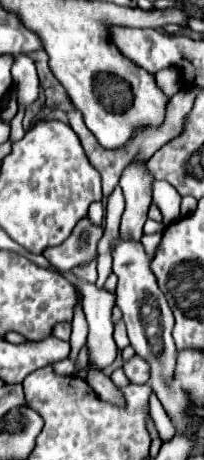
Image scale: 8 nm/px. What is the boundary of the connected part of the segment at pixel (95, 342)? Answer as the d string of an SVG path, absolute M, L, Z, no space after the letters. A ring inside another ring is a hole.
M28 252L28 255L25 256L34 264L52 271L56 271L62 276L66 277L66 279L70 279L70 281L74 283L74 287L82 291L82 295L84 295L84 313L86 313L88 327L90 327L90 333L88 333L90 363L88 363L88 365L82 369L82 371L78 371L78 375L80 375L80 377L86 377L86 373L88 373L88 369L90 369L90 367L102 369L102 367L110 365L110 363L114 361L114 357L116 357L116 351L118 351L118 347L116 347L116 343L114 343L114 339L112 339L112 331L114 331L112 309L114 309L114 305L116 305L116 295L114 295L114 293L110 293L110 291L108 291L108 289L104 289L104 287L102 287L102 289L98 289L98 287L88 287L88 283L86 283L86 281L79 280L79 278L75 277L70 271L65 273L59 272L58 270L54 269L52 265L50 265L43 254L33 254Z

